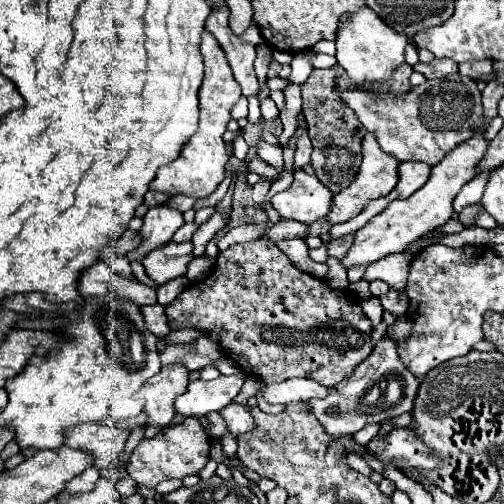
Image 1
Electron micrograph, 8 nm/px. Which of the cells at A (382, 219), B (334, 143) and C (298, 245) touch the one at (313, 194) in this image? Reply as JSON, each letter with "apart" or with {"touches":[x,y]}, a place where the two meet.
{"A":"apart","B":{"touches":[324,184]},"C":"apart"}

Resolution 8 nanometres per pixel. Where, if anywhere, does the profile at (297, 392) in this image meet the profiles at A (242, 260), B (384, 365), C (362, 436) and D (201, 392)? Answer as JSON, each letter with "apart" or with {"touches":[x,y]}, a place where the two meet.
{"A":{"touches":[299,377]},"B":{"touches":[319,397]},"C":"apart","D":"apart"}

